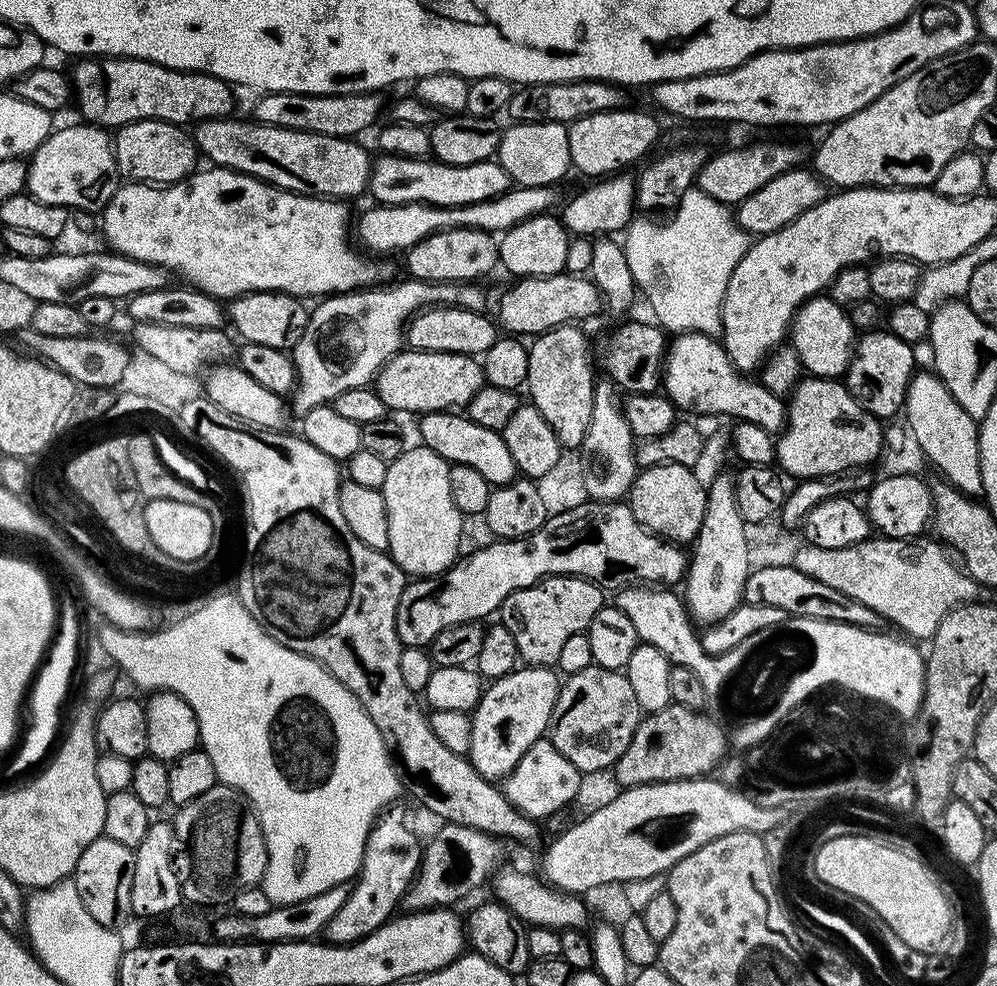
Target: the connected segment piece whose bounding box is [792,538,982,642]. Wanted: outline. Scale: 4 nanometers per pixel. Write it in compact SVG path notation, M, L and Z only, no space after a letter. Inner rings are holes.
M869 538L858 542L854 546L846 546L838 550L826 550L822 546L804 542L799 545L794 554L792 567L802 570L802 574L807 574L817 582L822 582L825 586L830 586L834 590L842 590L842 594L850 594L862 606L870 606L889 625L897 624L899 631L905 637L913 641L931 641L932 635L938 630L942 618L951 608L957 604L967 604L975 601L978 594L981 595L980 585L974 583L957 565L953 557L947 556L943 543L935 539L913 538L910 540L889 540L887 538Z

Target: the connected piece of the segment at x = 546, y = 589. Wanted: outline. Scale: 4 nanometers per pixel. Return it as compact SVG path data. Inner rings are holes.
M547 576L534 586L510 594L502 602L498 620L510 630L514 646L518 646L518 657L525 665L552 666L570 634L587 632L594 614L605 607L604 596L605 589L580 576Z

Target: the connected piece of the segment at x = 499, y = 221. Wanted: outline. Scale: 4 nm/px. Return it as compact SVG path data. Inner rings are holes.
M547 184L546 186L526 186L525 188L513 186L508 191L503 192L500 196L495 196L492 200L486 202L478 202L470 206L462 206L461 208L434 208L430 204L389 204L387 206L371 206L360 216L360 221L355 221L354 232L360 235L360 240L365 244L363 247L369 253L380 254L376 252L396 252L413 248L418 242L422 242L422 238L426 238L435 232L445 232L448 228L477 228L483 232L491 232L493 234L503 234L508 229L518 226L518 222L526 222L526 218L534 218L535 216L545 215L556 203L559 205L560 191L559 187Z

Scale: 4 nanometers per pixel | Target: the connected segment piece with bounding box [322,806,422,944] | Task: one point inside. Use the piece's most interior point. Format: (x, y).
(392, 854)

